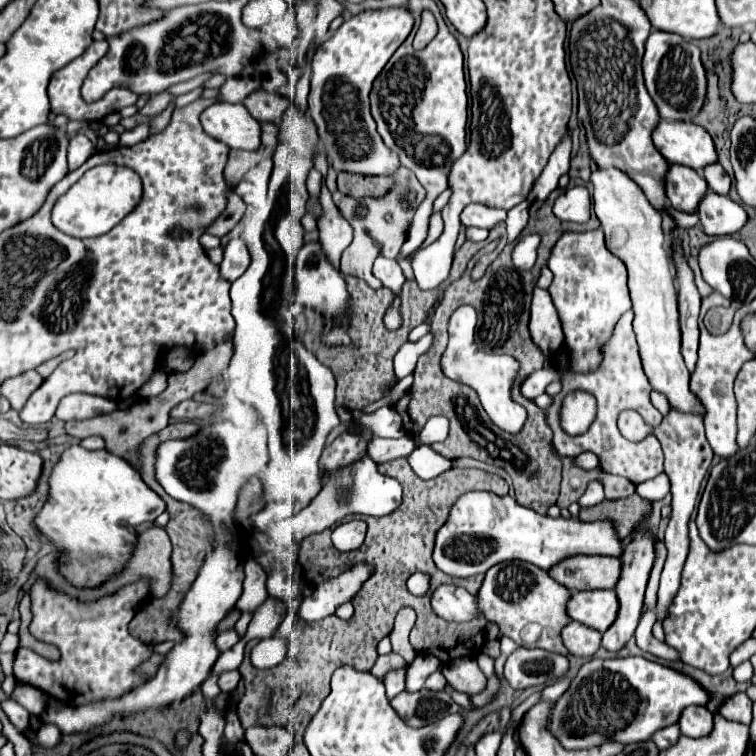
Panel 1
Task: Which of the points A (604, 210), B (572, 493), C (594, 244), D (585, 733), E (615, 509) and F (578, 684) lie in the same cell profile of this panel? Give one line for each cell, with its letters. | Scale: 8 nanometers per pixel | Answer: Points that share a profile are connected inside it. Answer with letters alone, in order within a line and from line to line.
A
B
C
D F
E

